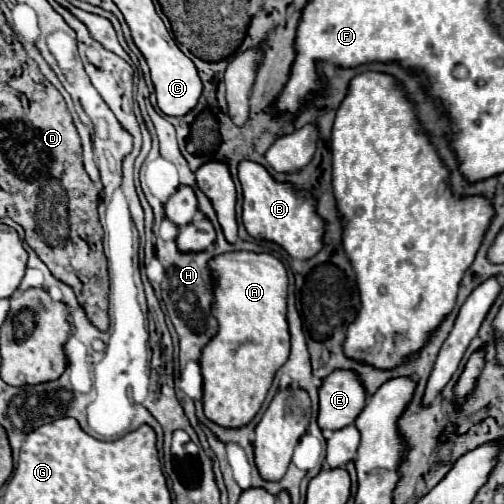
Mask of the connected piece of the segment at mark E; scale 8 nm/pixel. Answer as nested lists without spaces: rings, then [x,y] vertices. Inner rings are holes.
[[[335,370],[319,388],[319,416],[321,430],[341,430],[355,422],[367,402],[365,390],[351,370]]]

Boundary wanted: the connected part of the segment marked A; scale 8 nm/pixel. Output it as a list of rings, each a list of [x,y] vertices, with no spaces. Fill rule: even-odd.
[[[229,252],[211,260],[209,266],[217,278],[215,284],[215,318],[219,318],[219,334],[205,346],[201,356],[203,376],[203,412],[207,420],[223,428],[241,428],[259,412],[275,372],[289,356],[287,312],[287,268],[271,254]]]

